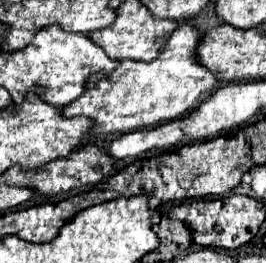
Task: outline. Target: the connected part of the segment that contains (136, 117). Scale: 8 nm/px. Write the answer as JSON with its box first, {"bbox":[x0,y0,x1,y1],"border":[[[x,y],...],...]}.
{"bbox":[62,25,218,135],"border":[[[180,25],[164,45],[160,57],[144,63],[124,59],[112,73],[96,73],[84,85],[84,93],[62,107],[64,117],[84,115],[92,119],[92,135],[100,133],[126,133],[142,127],[154,127],[192,111],[200,99],[208,97],[218,79],[196,61],[196,45],[202,33],[190,25]]]}

